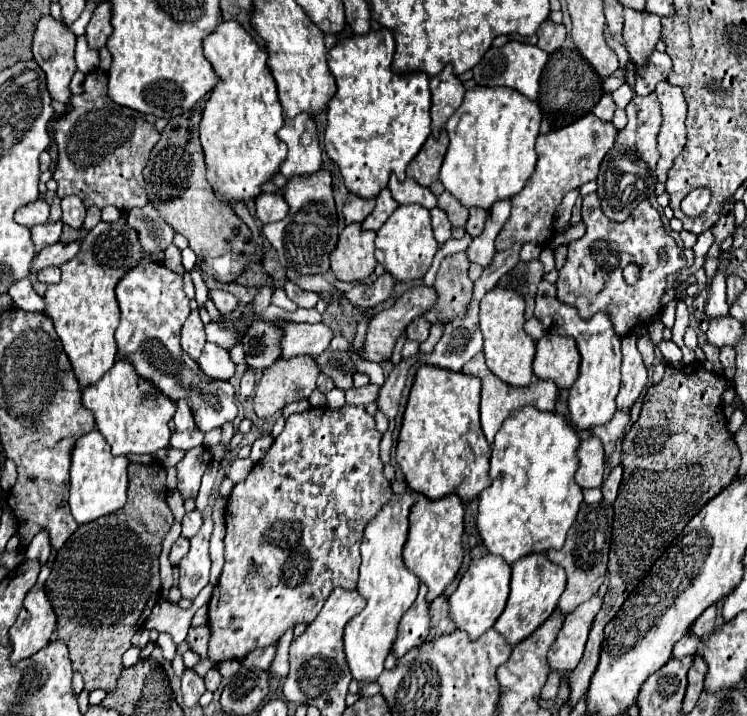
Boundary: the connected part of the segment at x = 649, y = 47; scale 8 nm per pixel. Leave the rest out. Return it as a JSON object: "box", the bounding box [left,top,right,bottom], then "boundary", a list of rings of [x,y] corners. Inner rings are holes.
{"box":[624,8,660,70],"boundary":[[[624,8],[624,46],[630,54],[634,70],[644,70],[656,42],[660,40],[660,18],[644,12],[636,14],[634,10]]]}

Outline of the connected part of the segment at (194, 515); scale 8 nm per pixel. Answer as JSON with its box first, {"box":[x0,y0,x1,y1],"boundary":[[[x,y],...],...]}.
{"box":[182,510,202,538],"boundary":[[[192,510],[192,512],[186,512],[184,520],[182,520],[182,536],[184,538],[192,538],[198,534],[202,526],[202,512],[200,510]]]}

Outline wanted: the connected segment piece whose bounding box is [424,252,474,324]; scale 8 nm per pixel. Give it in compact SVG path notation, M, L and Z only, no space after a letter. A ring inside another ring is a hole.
M466 252L450 254L442 260L442 266L434 282L434 288L438 292L438 302L432 310L424 314L430 324L434 324L436 320L450 322L452 318L464 316L474 286L468 278L468 266L470 260Z

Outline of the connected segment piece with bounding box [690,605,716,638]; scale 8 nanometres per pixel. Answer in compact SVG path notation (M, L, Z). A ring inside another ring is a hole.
M712 605L692 626L690 634L696 634L696 636L708 636L712 630L714 630L716 624L716 606Z

